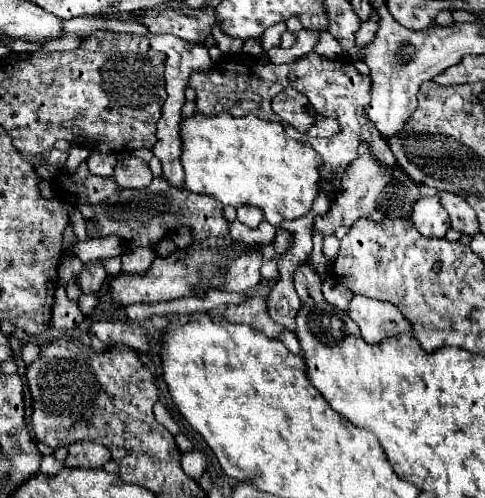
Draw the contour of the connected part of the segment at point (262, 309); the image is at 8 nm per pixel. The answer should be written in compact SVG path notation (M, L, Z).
M262 282L262 284L254 286L254 290L246 292L248 300L242 306L228 306L228 310L224 312L224 318L228 322L248 324L254 330L266 334L268 338L278 338L282 332L282 326L276 324L274 320L270 320L270 316L266 314L266 296L272 286L274 286L274 282L268 282L266 286Z

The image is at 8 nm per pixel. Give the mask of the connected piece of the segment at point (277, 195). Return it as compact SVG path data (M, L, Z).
M194 114L188 120L182 120L182 166L184 166L184 186L186 190L194 194L208 194L220 200L224 206L258 206L264 212L264 218L278 226L284 220L294 220L300 216L306 216L312 210L314 198L318 196L318 184L320 184L320 166L322 160L318 154L304 142L298 142L294 138L288 138L282 124L266 122L256 116L242 116L234 118L230 114L218 114L218 116L204 116Z

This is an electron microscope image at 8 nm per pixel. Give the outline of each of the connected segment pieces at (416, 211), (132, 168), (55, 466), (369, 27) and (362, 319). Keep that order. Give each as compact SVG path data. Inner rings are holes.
M420 198L412 208L412 222L420 234L428 238L444 238L450 220L438 198Z
M128 156L120 160L114 168L114 180L120 188L146 188L152 182L152 172L148 168L148 162Z
M42 456L42 462L40 462L40 472L48 474L48 476L54 476L64 464L58 462L54 456Z
M372 12L372 18L368 22L364 22L358 30L356 30L356 46L358 48L364 48L366 44L370 44L376 36L376 30L378 30L378 16Z
M354 294L348 306L348 316L358 324L366 342L380 342L396 334L410 334L410 322L390 302Z

